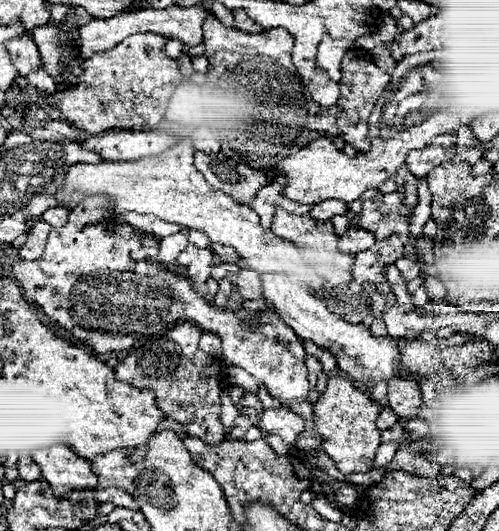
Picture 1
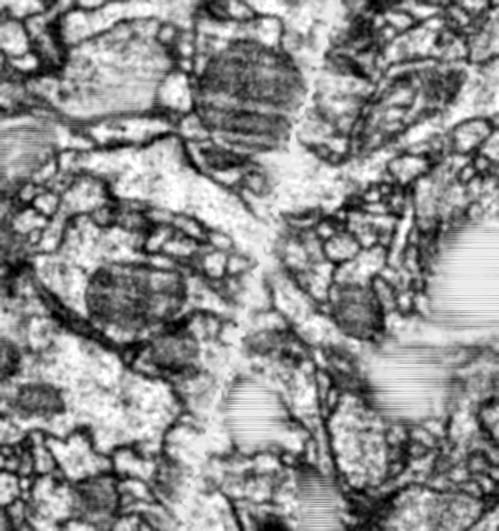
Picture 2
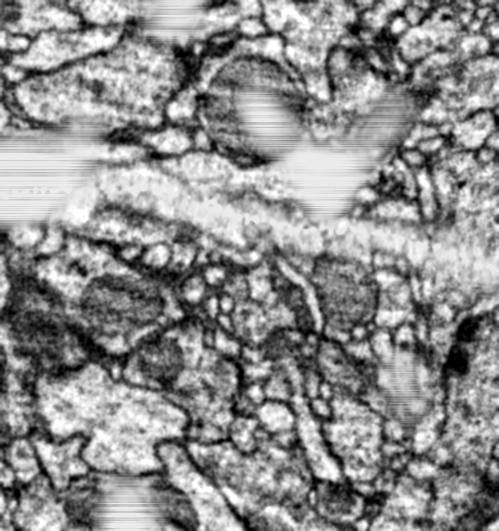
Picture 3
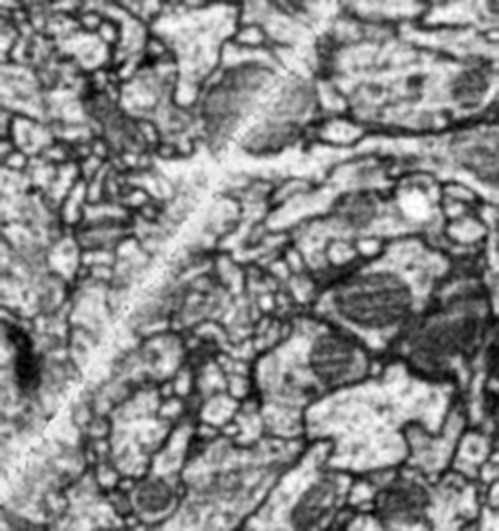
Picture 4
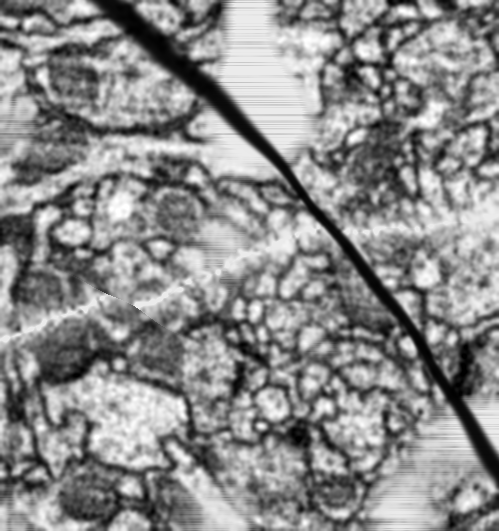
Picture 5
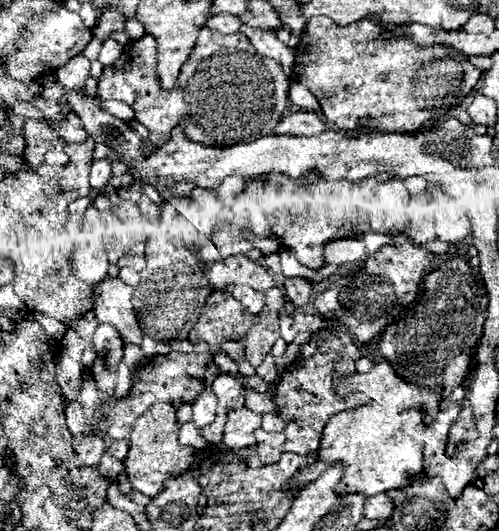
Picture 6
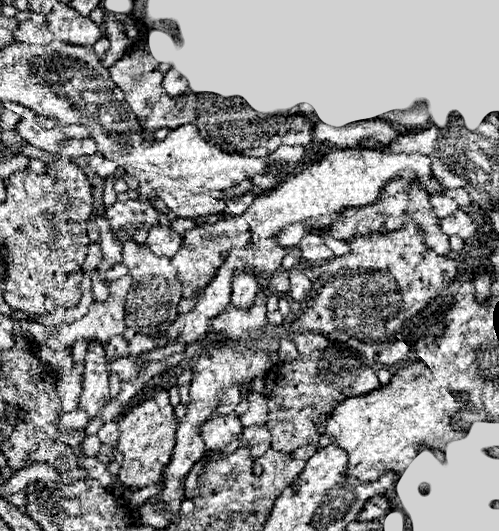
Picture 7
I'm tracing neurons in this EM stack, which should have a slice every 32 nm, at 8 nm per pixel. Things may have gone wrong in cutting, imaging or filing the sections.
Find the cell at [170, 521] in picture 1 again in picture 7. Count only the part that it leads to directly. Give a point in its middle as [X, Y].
[309, 516]

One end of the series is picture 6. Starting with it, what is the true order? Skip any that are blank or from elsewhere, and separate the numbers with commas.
6, 5, 4, 3, 7, 2, 1

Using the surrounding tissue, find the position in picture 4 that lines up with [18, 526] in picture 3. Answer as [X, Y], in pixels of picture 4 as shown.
[475, 520]

